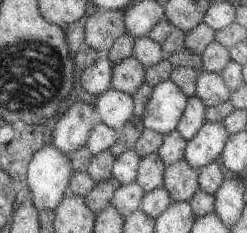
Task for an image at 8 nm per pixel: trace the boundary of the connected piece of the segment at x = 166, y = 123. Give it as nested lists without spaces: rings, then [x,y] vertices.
[[[169,79],[152,86],[152,92],[145,102],[139,117],[143,128],[164,136],[175,130],[185,109],[187,98]]]

